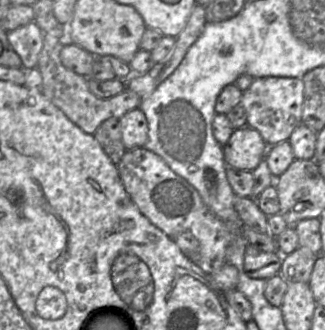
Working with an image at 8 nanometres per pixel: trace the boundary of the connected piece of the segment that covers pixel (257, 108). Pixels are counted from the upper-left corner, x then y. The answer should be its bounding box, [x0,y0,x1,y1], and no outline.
[241,76,303,146]

